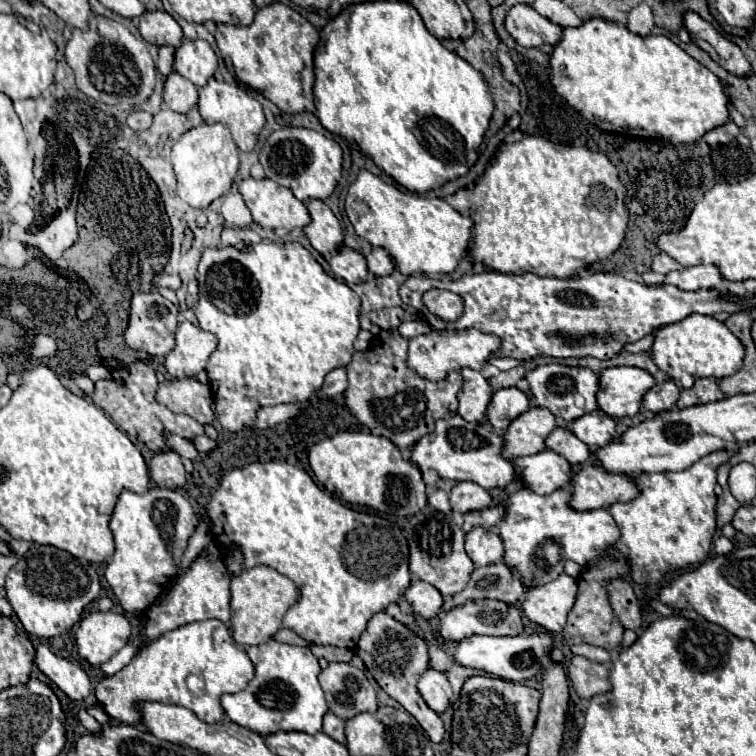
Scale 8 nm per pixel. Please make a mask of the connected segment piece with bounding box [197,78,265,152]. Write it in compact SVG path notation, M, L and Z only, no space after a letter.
M209 78L209 82L199 88L199 102L197 102L197 106L199 106L199 112L201 112L201 116L203 116L203 120L207 124L221 122L221 124L229 126L235 144L243 152L253 150L253 146L257 144L257 136L259 136L259 132L261 132L261 128L265 124L263 106L259 104L259 100L249 96L237 84L227 84L227 82L219 82L215 78Z

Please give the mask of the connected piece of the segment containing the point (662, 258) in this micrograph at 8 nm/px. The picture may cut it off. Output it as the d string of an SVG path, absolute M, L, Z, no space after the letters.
M657 254L655 258L653 258L653 266L651 266L655 272L661 272L661 274L669 274L669 272L673 272L673 270L681 270L681 268L685 268L685 266L681 266L677 260L673 260L671 256L667 256L667 254Z

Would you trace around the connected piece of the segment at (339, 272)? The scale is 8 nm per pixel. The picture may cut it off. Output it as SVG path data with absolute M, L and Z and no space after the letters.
M341 246L339 252L329 260L329 268L335 276L343 278L345 282L363 282L369 274L365 256L347 246Z

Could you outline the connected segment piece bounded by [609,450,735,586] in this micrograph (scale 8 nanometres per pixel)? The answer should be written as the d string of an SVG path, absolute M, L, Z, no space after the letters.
M717 450L709 456L703 456L697 464L693 464L687 470L681 472L653 472L653 474L639 474L635 476L635 484L639 488L639 496L625 504L613 504L609 508L609 514L613 516L621 536L615 542L615 548L625 554L631 562L631 576L635 584L659 584L665 574L671 574L675 570L683 570L695 564L705 562L711 550L713 534L715 534L715 484L717 484L717 468L733 456L733 450Z

